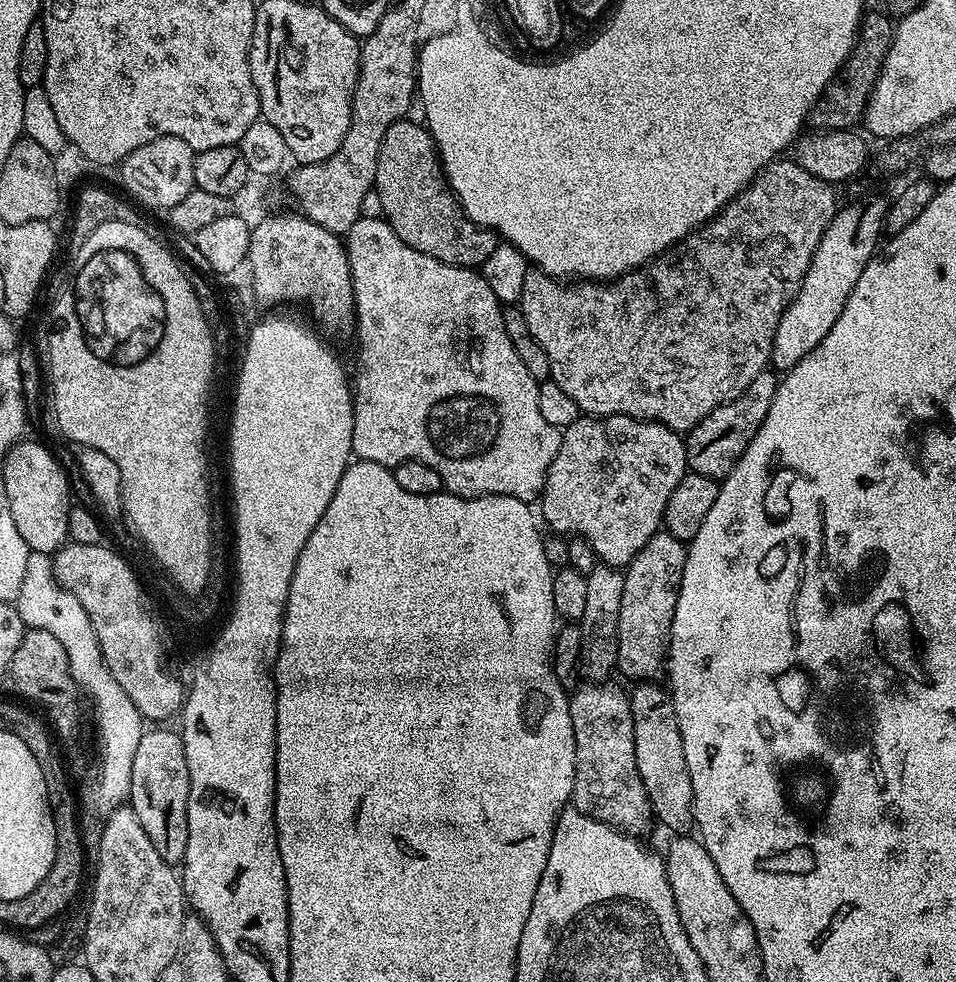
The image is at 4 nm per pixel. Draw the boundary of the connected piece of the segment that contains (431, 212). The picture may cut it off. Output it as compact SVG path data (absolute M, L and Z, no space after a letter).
M405 118L386 130L382 150L378 150L374 190L382 202L383 219L406 246L414 246L414 250L430 254L438 262L473 270L494 254L498 243L496 233L481 228L464 215L444 176L436 144L423 123L415 124L412 118Z

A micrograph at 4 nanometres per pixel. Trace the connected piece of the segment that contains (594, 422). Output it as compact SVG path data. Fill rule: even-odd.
M581 415L569 428L563 429L558 454L554 454L554 462L548 467L544 488L538 497L538 512L543 523L548 523L553 533L565 538L586 538L601 565L623 569L636 557L638 550L650 542L654 533L661 531L670 494L674 494L678 482L682 482L689 471L684 441L681 433L656 420Z

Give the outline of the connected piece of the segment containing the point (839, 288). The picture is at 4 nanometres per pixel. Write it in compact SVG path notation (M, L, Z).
M864 196L845 208L843 205L830 226L826 226L818 242L818 250L814 250L814 258L806 270L804 285L800 287L800 293L788 303L788 308L778 322L770 361L773 369L787 370L802 362L802 358L806 358L806 354L810 354L810 350L814 350L814 346L818 346L818 342L830 334L830 326L838 322L838 314L842 314L846 298L854 294L854 286L858 286L862 270L866 270L881 247L880 236L884 232L888 205L889 201L880 196Z

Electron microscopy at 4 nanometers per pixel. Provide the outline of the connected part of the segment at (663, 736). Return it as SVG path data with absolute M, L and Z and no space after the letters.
M640 682L631 689L628 701L630 714L634 718L634 746L638 774L642 774L642 786L646 786L646 794L650 798L653 817L669 828L672 834L688 834L693 831L696 822L694 810L694 790L690 782L690 766L686 766L686 750L682 746L682 730L678 726L678 718L674 710L674 702L667 687L659 688L656 682Z

